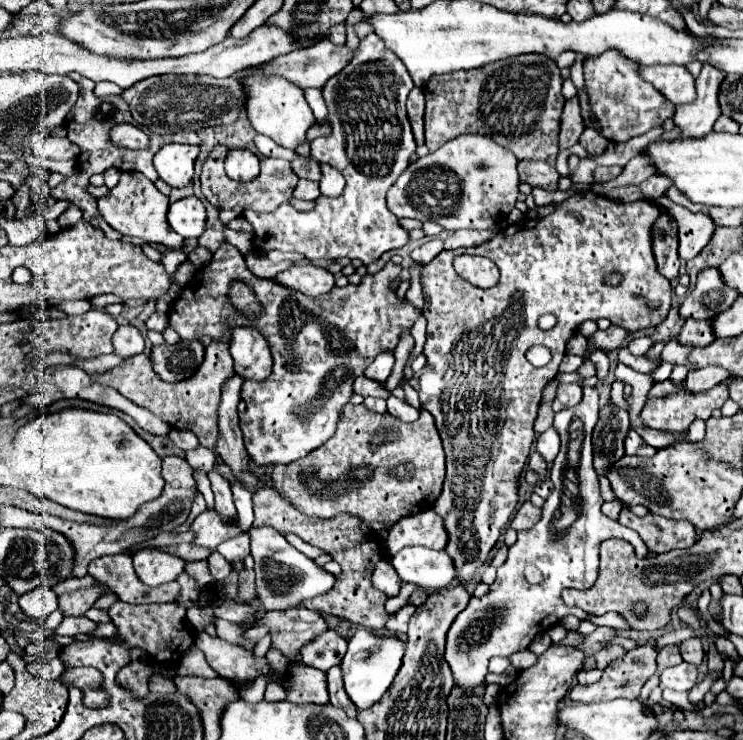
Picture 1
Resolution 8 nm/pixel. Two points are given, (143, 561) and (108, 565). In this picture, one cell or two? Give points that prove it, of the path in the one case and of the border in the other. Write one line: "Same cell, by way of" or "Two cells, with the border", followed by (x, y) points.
Two cells, with the border (132, 555), (135, 572), (147, 586), (157, 587), (167, 582), (177, 581)

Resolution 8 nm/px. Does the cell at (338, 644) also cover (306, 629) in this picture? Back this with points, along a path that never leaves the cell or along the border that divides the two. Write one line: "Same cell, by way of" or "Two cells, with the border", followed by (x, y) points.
Two cells, with the border (304, 664), (302, 659), (302, 649), (304, 647), (307, 647), (315, 638), (322, 636), (325, 632), (327, 632), (327, 630), (329, 630)

